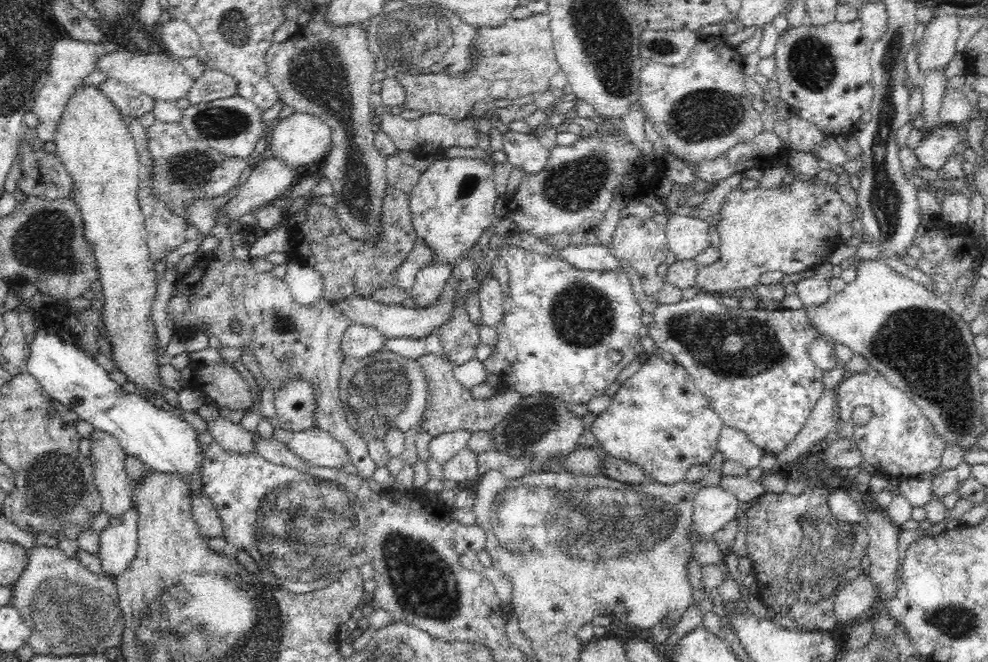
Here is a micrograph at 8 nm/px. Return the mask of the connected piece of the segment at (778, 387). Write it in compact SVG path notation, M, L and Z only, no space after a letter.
M698 292L692 299L682 299L676 304L658 303L648 326L648 336L656 343L656 349L670 352L673 360L689 372L724 425L742 431L763 452L772 452L782 458L786 445L802 430L826 391L822 383L824 371L808 355L808 347L820 335L810 327L804 307L775 311L728 308L720 304L717 294Z

